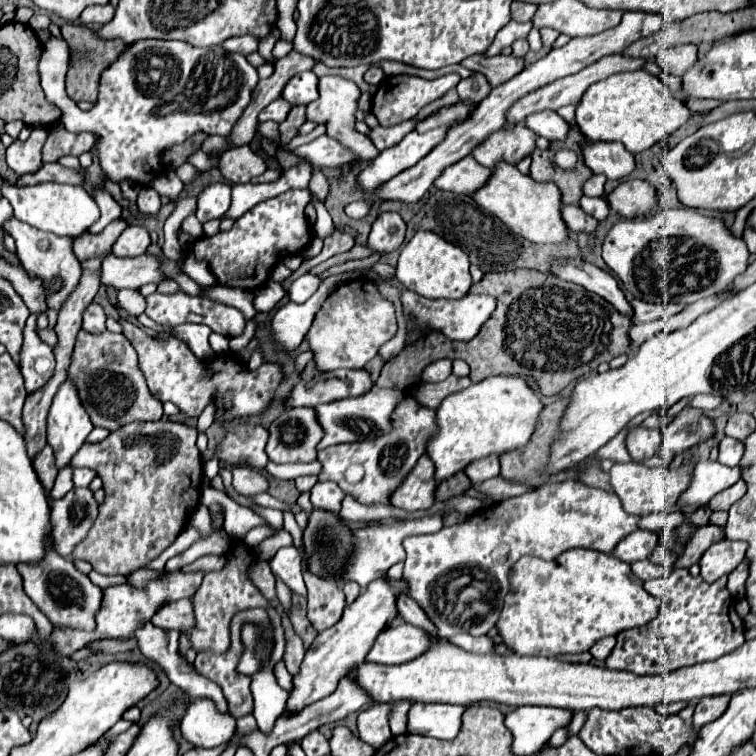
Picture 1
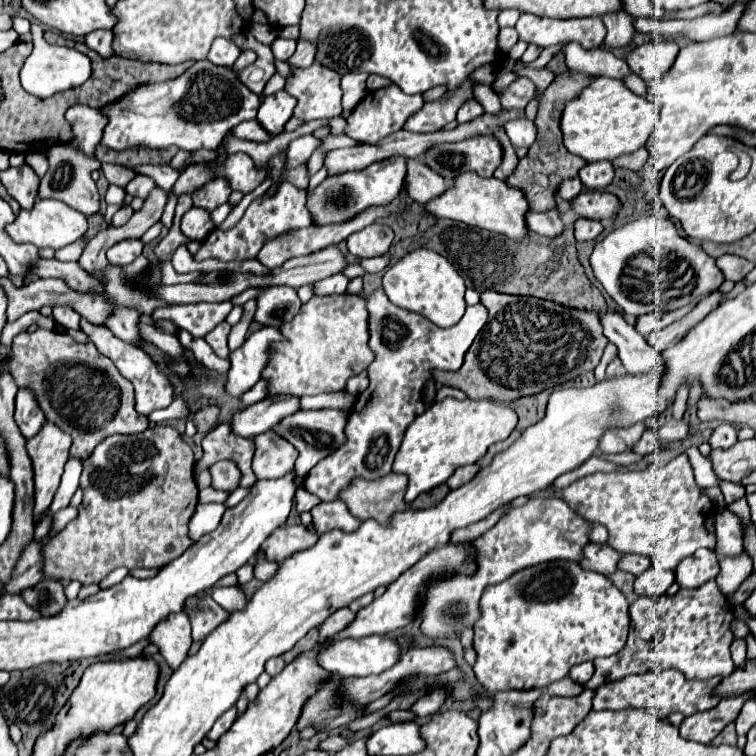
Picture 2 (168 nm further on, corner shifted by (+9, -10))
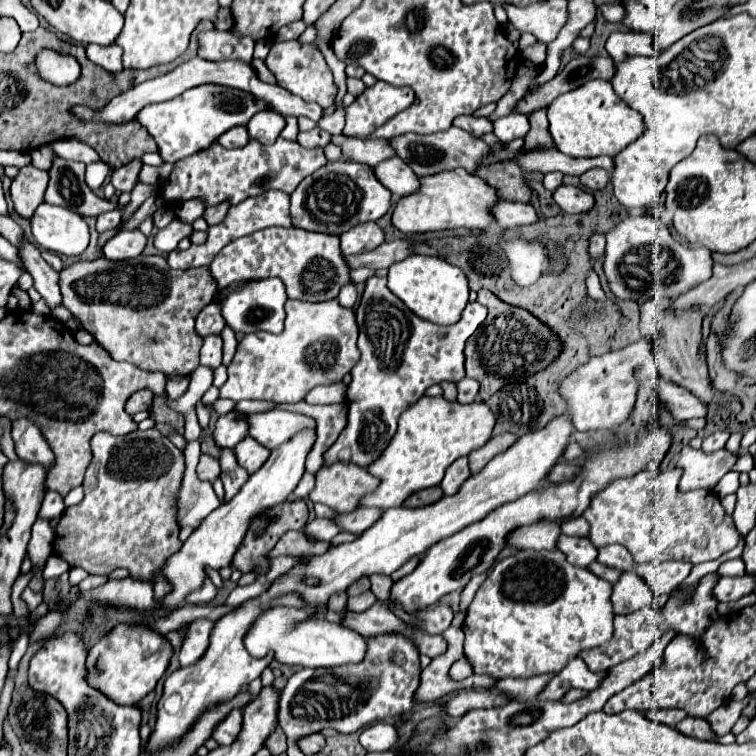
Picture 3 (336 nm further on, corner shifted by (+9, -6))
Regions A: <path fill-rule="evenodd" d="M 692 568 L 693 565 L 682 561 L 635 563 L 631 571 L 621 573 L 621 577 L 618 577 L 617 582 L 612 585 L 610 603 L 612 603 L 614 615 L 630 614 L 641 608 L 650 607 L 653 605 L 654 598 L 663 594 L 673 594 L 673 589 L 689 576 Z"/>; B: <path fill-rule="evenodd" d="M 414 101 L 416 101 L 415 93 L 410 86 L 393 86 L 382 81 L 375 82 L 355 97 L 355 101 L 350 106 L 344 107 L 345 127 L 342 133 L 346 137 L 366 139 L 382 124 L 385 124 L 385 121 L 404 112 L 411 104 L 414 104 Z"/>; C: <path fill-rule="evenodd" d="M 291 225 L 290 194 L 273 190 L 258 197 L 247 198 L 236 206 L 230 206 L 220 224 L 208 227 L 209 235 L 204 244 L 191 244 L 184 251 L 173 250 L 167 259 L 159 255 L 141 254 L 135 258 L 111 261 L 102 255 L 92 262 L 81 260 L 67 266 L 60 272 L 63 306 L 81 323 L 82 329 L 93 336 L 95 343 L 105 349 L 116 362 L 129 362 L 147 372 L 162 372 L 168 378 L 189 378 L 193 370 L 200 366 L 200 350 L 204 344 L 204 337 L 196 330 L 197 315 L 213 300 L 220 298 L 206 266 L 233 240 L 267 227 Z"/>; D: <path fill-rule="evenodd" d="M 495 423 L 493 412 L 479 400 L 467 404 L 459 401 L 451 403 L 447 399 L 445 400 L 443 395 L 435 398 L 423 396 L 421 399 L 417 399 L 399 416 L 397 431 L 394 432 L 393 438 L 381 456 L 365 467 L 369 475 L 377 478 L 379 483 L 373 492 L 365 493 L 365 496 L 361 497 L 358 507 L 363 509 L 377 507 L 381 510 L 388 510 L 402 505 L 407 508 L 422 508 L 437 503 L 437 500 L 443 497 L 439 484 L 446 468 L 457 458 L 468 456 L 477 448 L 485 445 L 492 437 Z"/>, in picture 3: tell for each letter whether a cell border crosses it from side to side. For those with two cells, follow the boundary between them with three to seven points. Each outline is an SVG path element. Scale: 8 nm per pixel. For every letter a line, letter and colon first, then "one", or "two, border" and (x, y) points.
A: two, border (631, 571), (648, 588), (653, 598)
B: one
C: two, border (166, 259), (166, 262), (173, 268), (205, 267)
D: two, border (438, 486), (433, 485), (414, 491), (403, 504)

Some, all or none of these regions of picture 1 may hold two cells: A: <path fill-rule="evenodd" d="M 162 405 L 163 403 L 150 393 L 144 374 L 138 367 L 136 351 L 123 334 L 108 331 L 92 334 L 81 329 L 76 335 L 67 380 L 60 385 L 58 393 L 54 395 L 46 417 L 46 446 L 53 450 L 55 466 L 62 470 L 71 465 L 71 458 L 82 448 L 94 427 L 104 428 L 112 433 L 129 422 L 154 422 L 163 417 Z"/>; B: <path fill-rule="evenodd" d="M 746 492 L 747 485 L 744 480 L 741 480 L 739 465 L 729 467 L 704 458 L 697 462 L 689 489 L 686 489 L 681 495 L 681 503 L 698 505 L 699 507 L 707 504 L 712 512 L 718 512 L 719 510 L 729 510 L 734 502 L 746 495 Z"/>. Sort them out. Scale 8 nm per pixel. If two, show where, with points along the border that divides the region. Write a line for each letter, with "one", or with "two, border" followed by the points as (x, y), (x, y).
A: two, border (67, 379), (72, 382), (78, 398), (88, 414), (89, 421), (95, 426)
B: two, border (740, 480), (738, 479), (730, 487), (716, 493), (707, 504)

